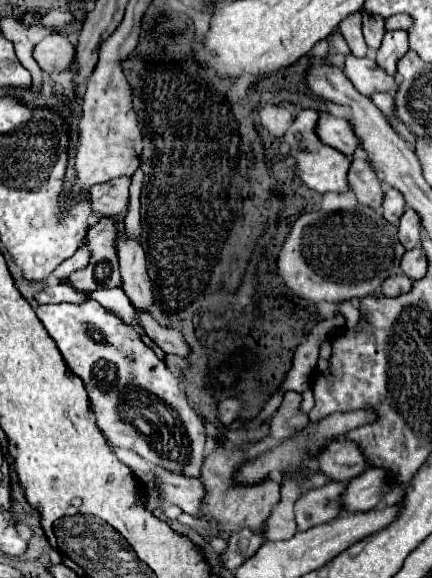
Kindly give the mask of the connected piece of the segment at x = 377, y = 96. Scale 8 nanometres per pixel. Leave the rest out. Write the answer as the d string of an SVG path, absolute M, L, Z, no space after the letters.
M377 92L372 95L373 103L381 110L387 120L396 118L393 114L394 100L393 97L387 92Z

